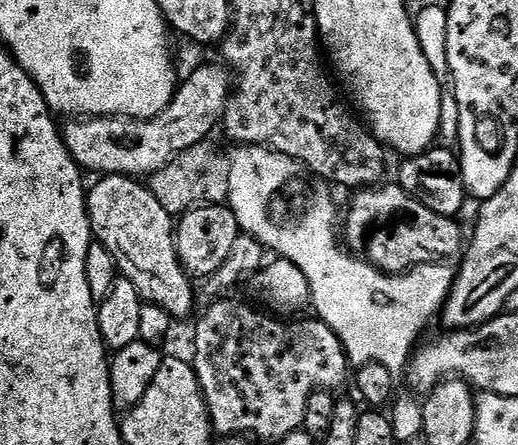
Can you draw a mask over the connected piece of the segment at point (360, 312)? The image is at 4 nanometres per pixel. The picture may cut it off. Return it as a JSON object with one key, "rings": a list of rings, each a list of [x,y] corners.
{"rings":[[[257,144],[233,147],[230,159],[232,173],[226,203],[234,210],[241,233],[255,236],[265,249],[272,251],[273,248],[276,254],[294,262],[294,266],[306,274],[312,295],[311,307],[316,308],[315,315],[330,326],[342,342],[349,365],[381,364],[386,370],[403,373],[406,358],[411,357],[417,347],[416,339],[435,316],[437,319],[441,315],[452,292],[453,269],[441,262],[420,264],[403,274],[380,271],[338,243],[336,204],[324,192],[313,198],[312,205],[301,214],[300,220],[293,224],[275,224],[272,199],[295,178],[296,161],[273,148],[260,148]]]}

